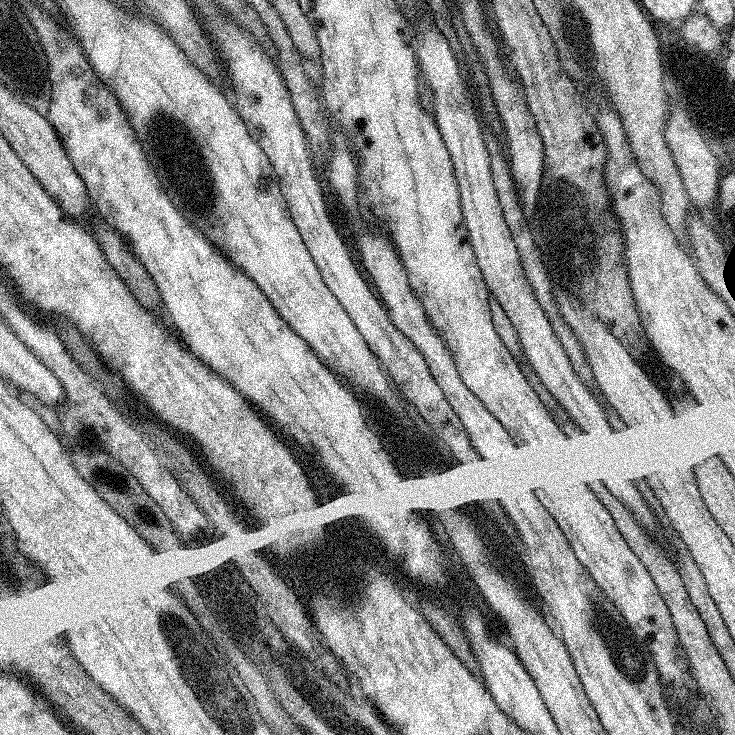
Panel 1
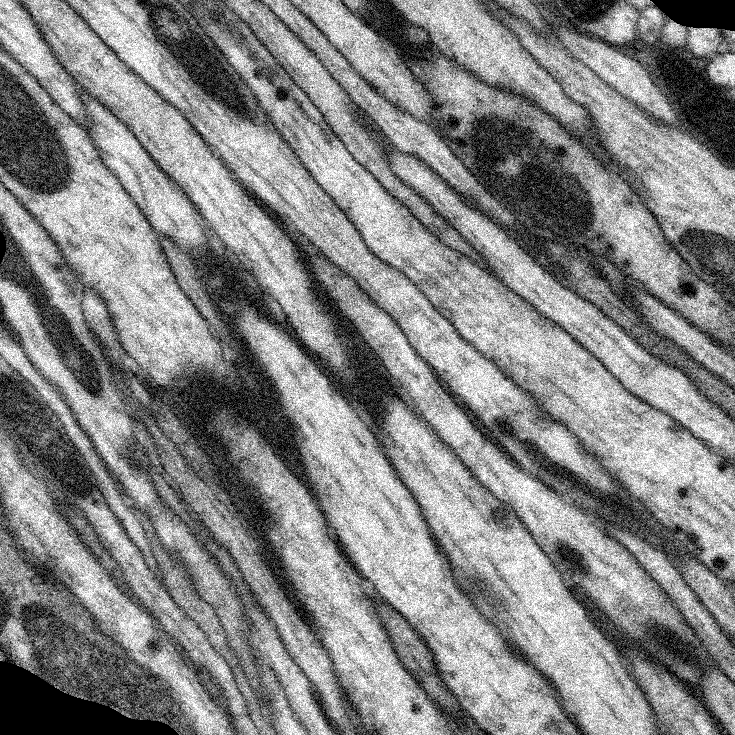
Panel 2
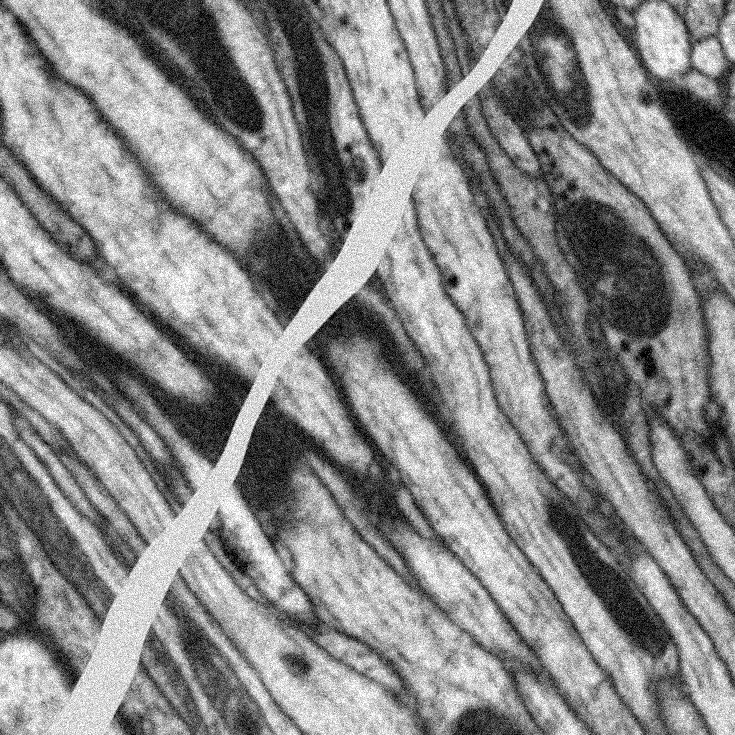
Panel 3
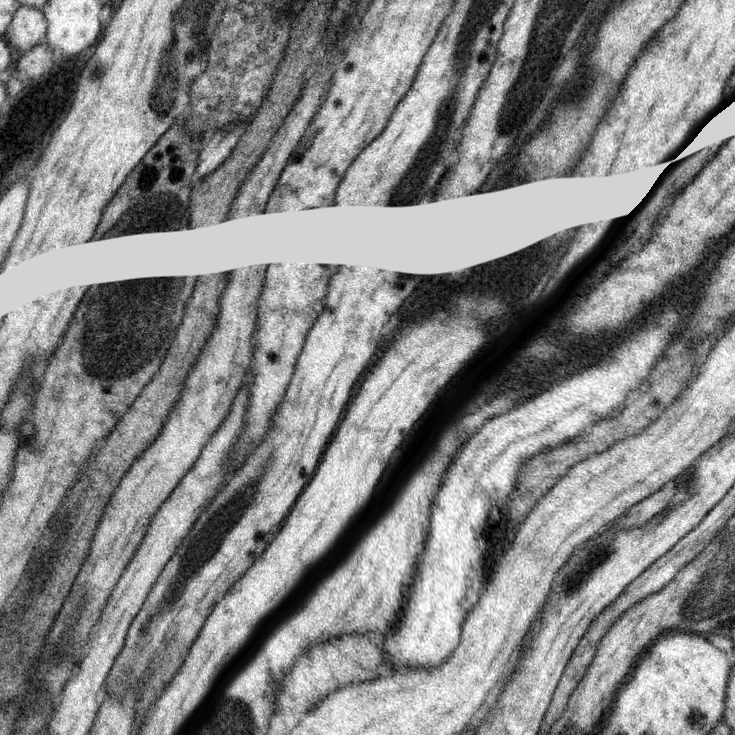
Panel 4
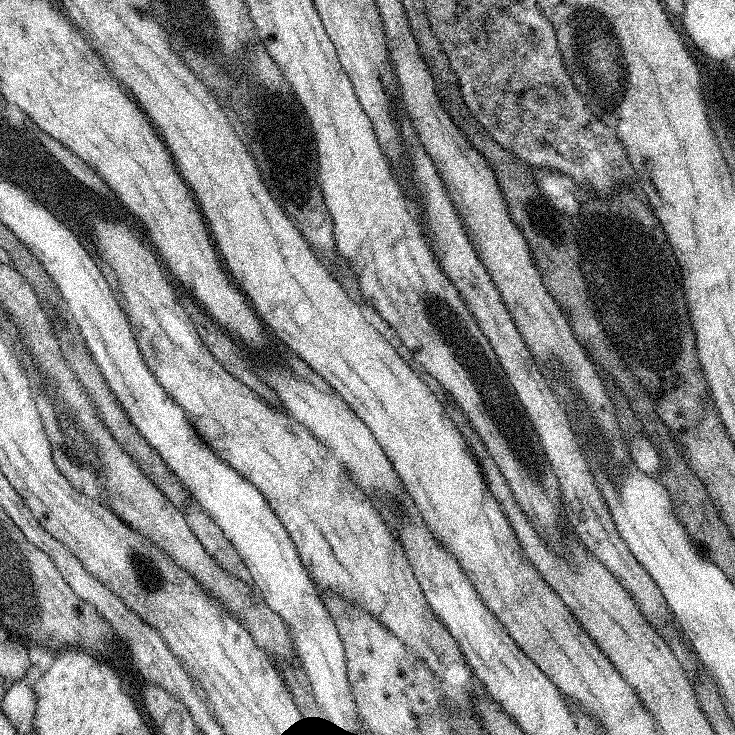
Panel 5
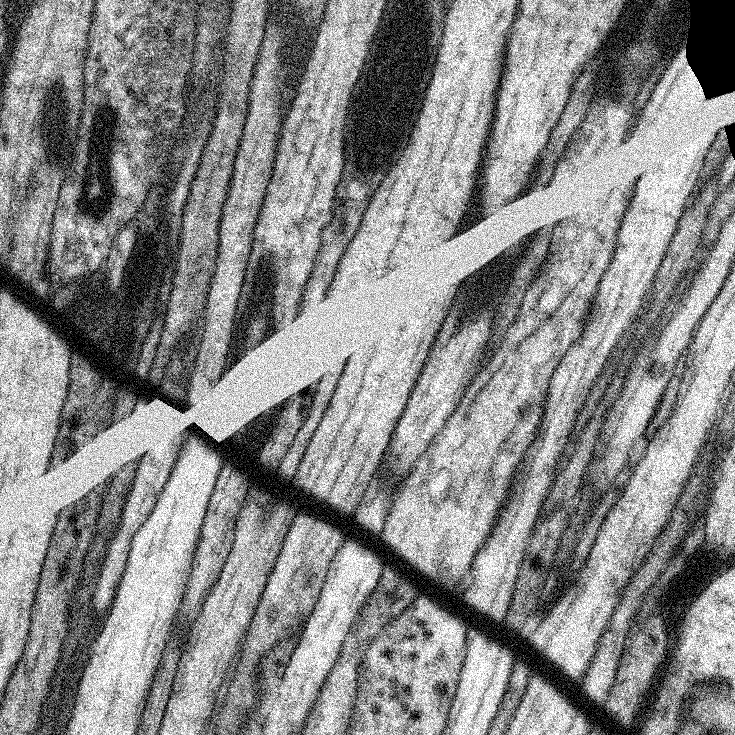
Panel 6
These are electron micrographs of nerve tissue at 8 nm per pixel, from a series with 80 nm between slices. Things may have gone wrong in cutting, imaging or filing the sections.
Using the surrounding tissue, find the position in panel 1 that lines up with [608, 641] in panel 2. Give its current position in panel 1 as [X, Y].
[180, 41]

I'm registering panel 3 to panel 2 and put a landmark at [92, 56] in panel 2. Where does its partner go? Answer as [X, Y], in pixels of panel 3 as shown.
[598, 707]

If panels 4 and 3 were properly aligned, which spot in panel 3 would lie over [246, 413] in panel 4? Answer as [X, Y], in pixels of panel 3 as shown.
[532, 388]

